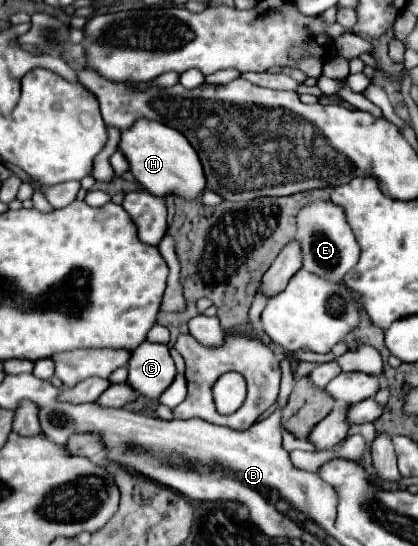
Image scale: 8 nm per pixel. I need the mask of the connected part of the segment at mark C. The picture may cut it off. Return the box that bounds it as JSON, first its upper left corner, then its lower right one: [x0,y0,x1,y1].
[128,341,176,399]

